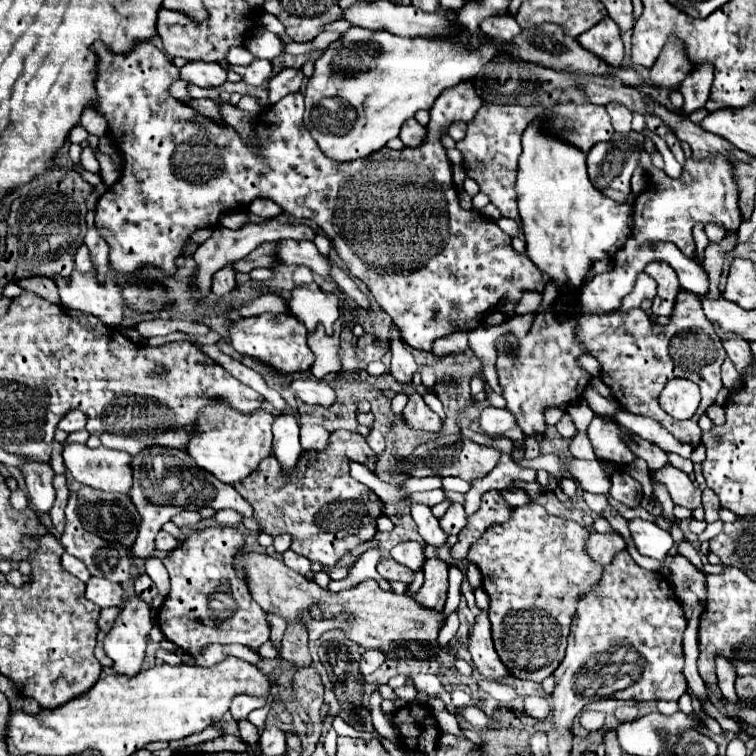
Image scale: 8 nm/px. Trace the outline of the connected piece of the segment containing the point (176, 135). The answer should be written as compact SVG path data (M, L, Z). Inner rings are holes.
M152 42L134 48L130 56L112 56L102 44L94 44L94 50L100 56L96 108L104 112L110 136L124 156L122 178L100 196L94 220L98 234L110 246L108 260L116 274L114 282L122 290L126 308L134 314L162 312L172 304L172 298L168 298L162 284L142 282L134 276L136 272L150 264L160 268L166 276L172 276L176 272L174 260L182 254L182 244L194 230L214 228L222 214L232 212L238 206L248 206L254 198L270 198L290 216L316 222L334 242L334 248L350 274L360 278L374 300L390 314L402 342L416 350L430 350L436 338L452 332L476 330L486 312L492 312L492 308L498 308L504 300L518 304L526 290L544 290L546 282L542 272L534 268L534 262L526 254L512 248L512 238L504 234L494 220L486 220L480 212L464 210L458 204L450 160L438 138L440 134L446 134L450 122L470 122L482 106L482 98L476 94L472 80L446 88L446 92L438 96L430 110L430 124L426 126L428 138L422 148L404 148L394 152L394 158L382 148L380 152L374 152L374 156L350 164L334 164L334 160L322 154L302 122L304 96L300 92L284 96L256 120L254 130L260 140L260 152L256 154L244 146L234 128L218 126L214 120L196 114L190 106L168 94L172 80L178 78L178 68L170 64L170 58Z

